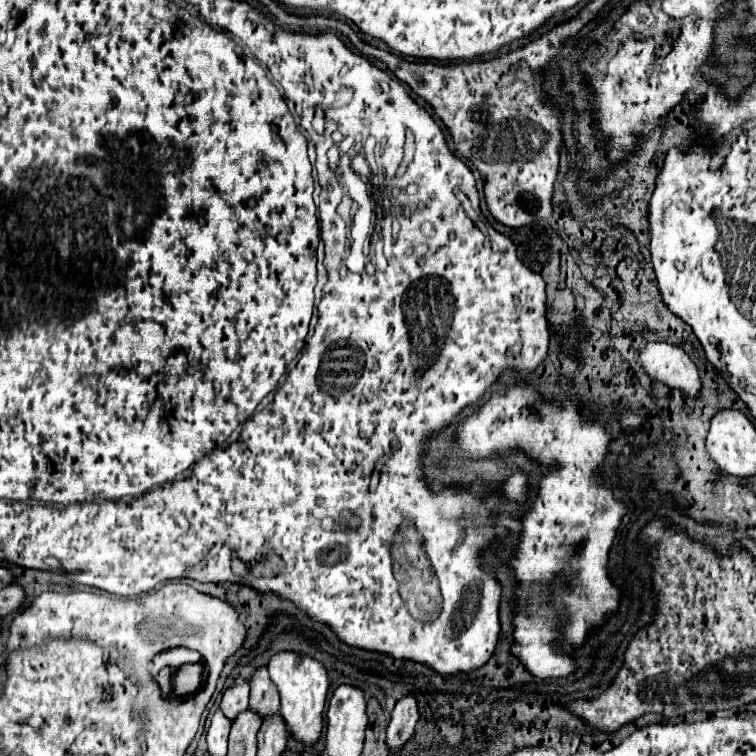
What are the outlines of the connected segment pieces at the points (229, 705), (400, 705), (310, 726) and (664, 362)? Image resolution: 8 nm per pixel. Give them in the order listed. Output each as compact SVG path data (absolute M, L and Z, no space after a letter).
M247 682L235 684L233 688L229 688L229 690L223 694L221 712L223 712L225 718L229 718L231 722L235 720L237 714L245 712L247 706L249 706L249 684L247 684Z
M407 694L395 704L393 714L391 714L391 722L387 726L389 752L399 752L409 742L409 738L413 736L417 720L419 720L417 700L413 694Z
M281 652L273 656L269 662L269 678L279 690L279 696L281 696L279 714L287 724L287 732L303 746L315 746L323 730L323 708L325 708L325 698L329 690L329 678L323 664L309 656Z
M649 342L639 352L639 362L655 380L681 390L689 398L697 398L701 392L701 378L693 360L673 344Z

